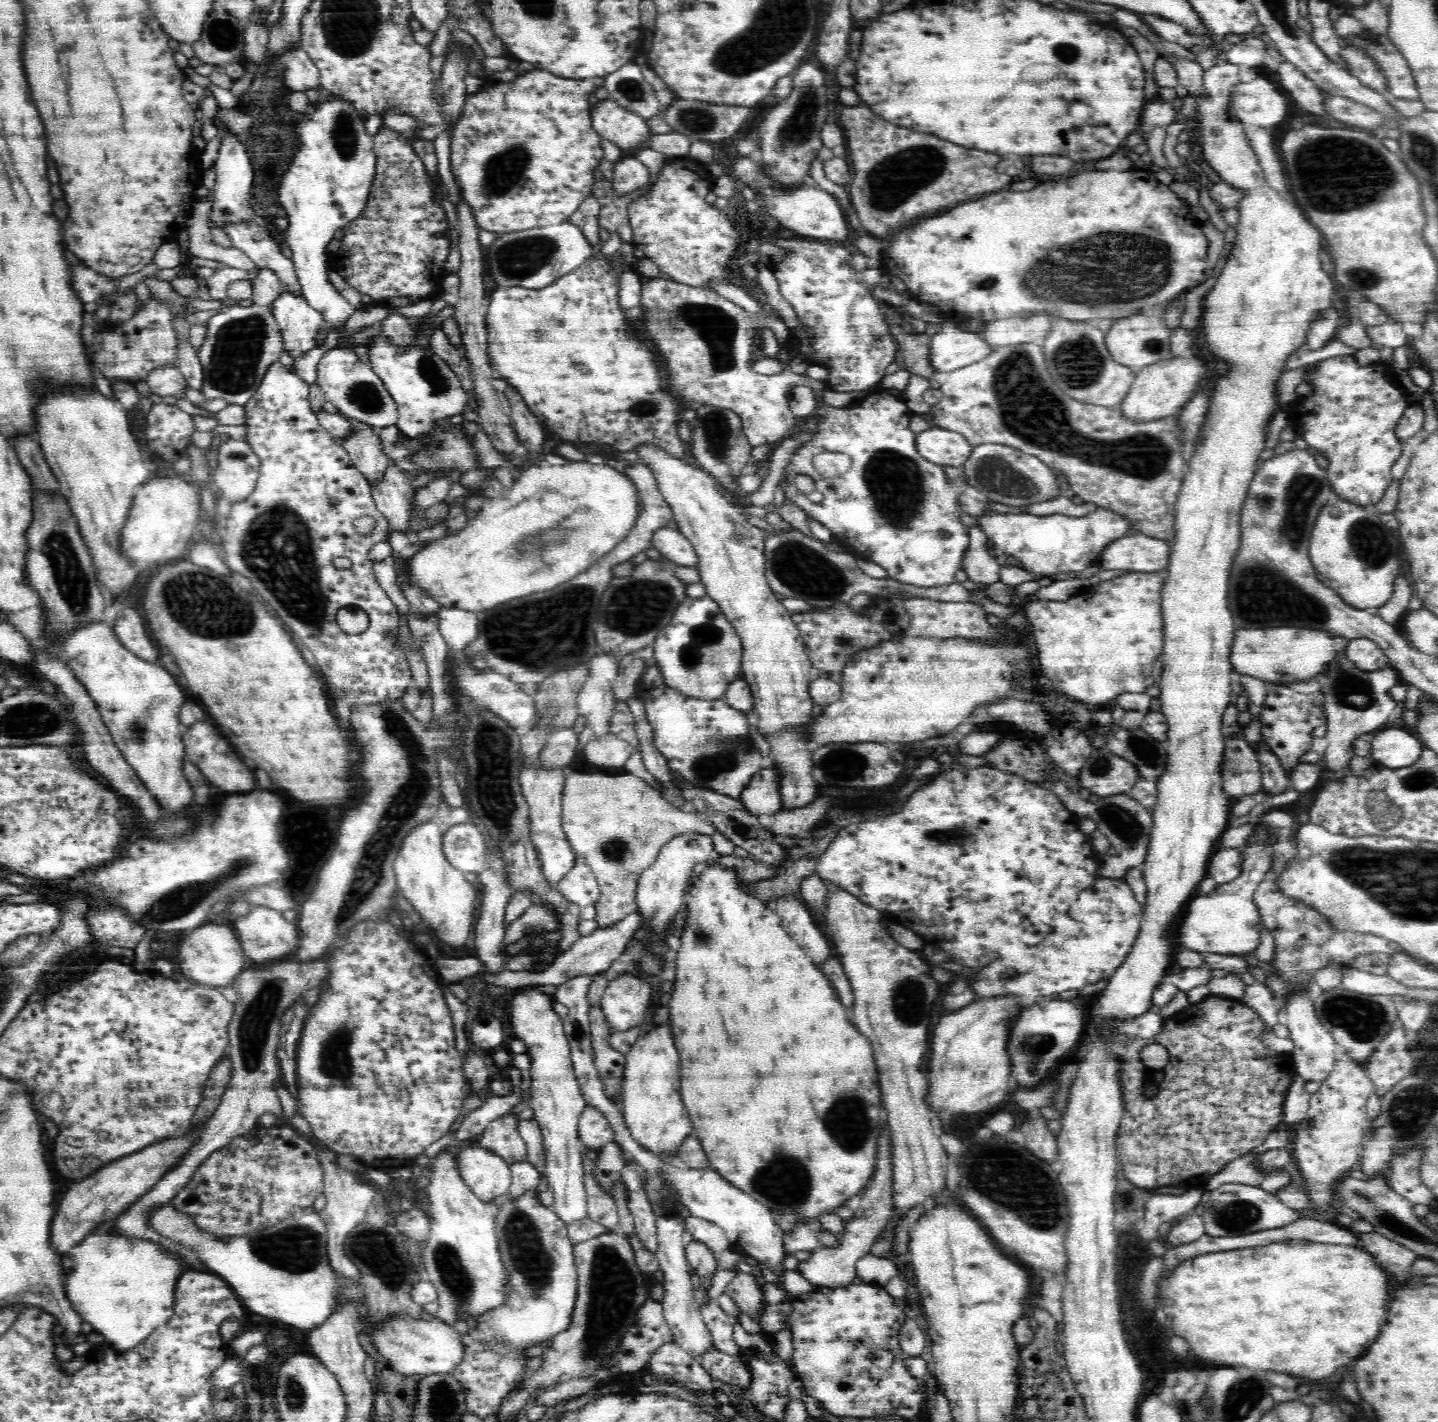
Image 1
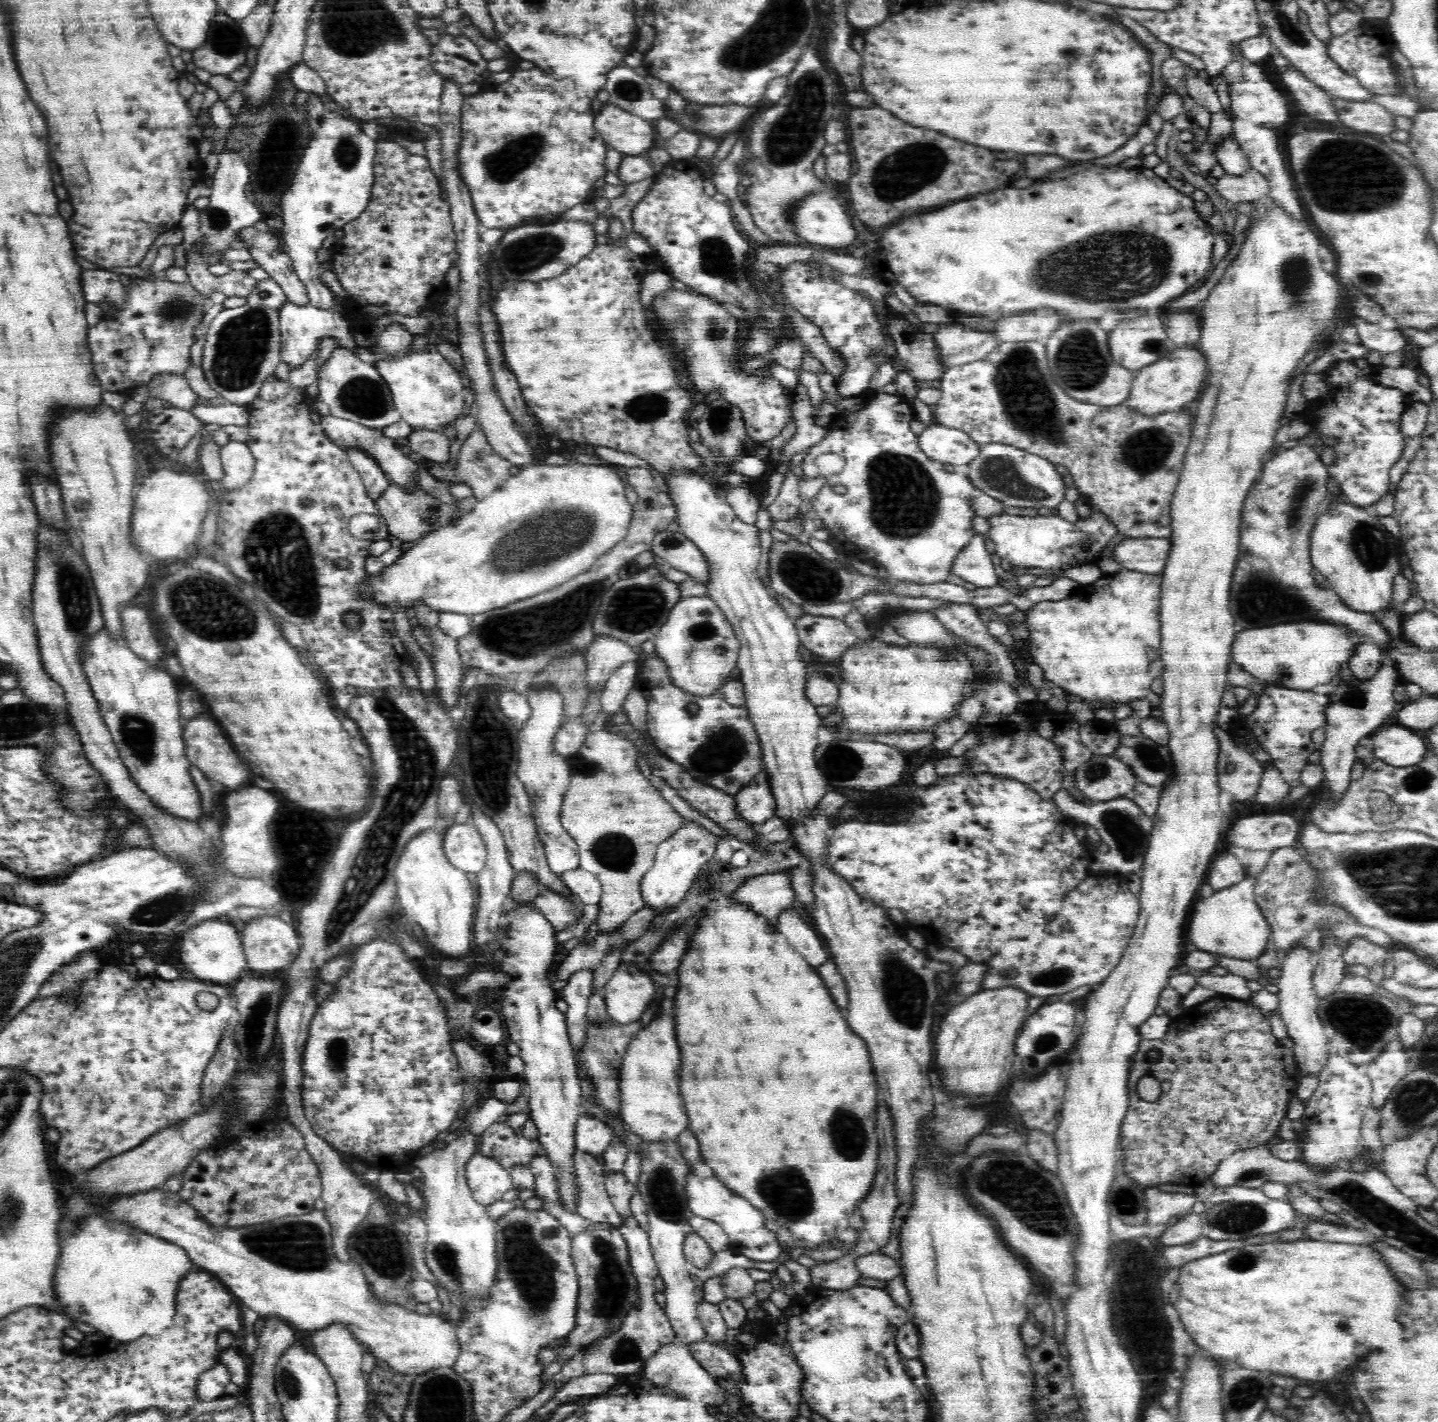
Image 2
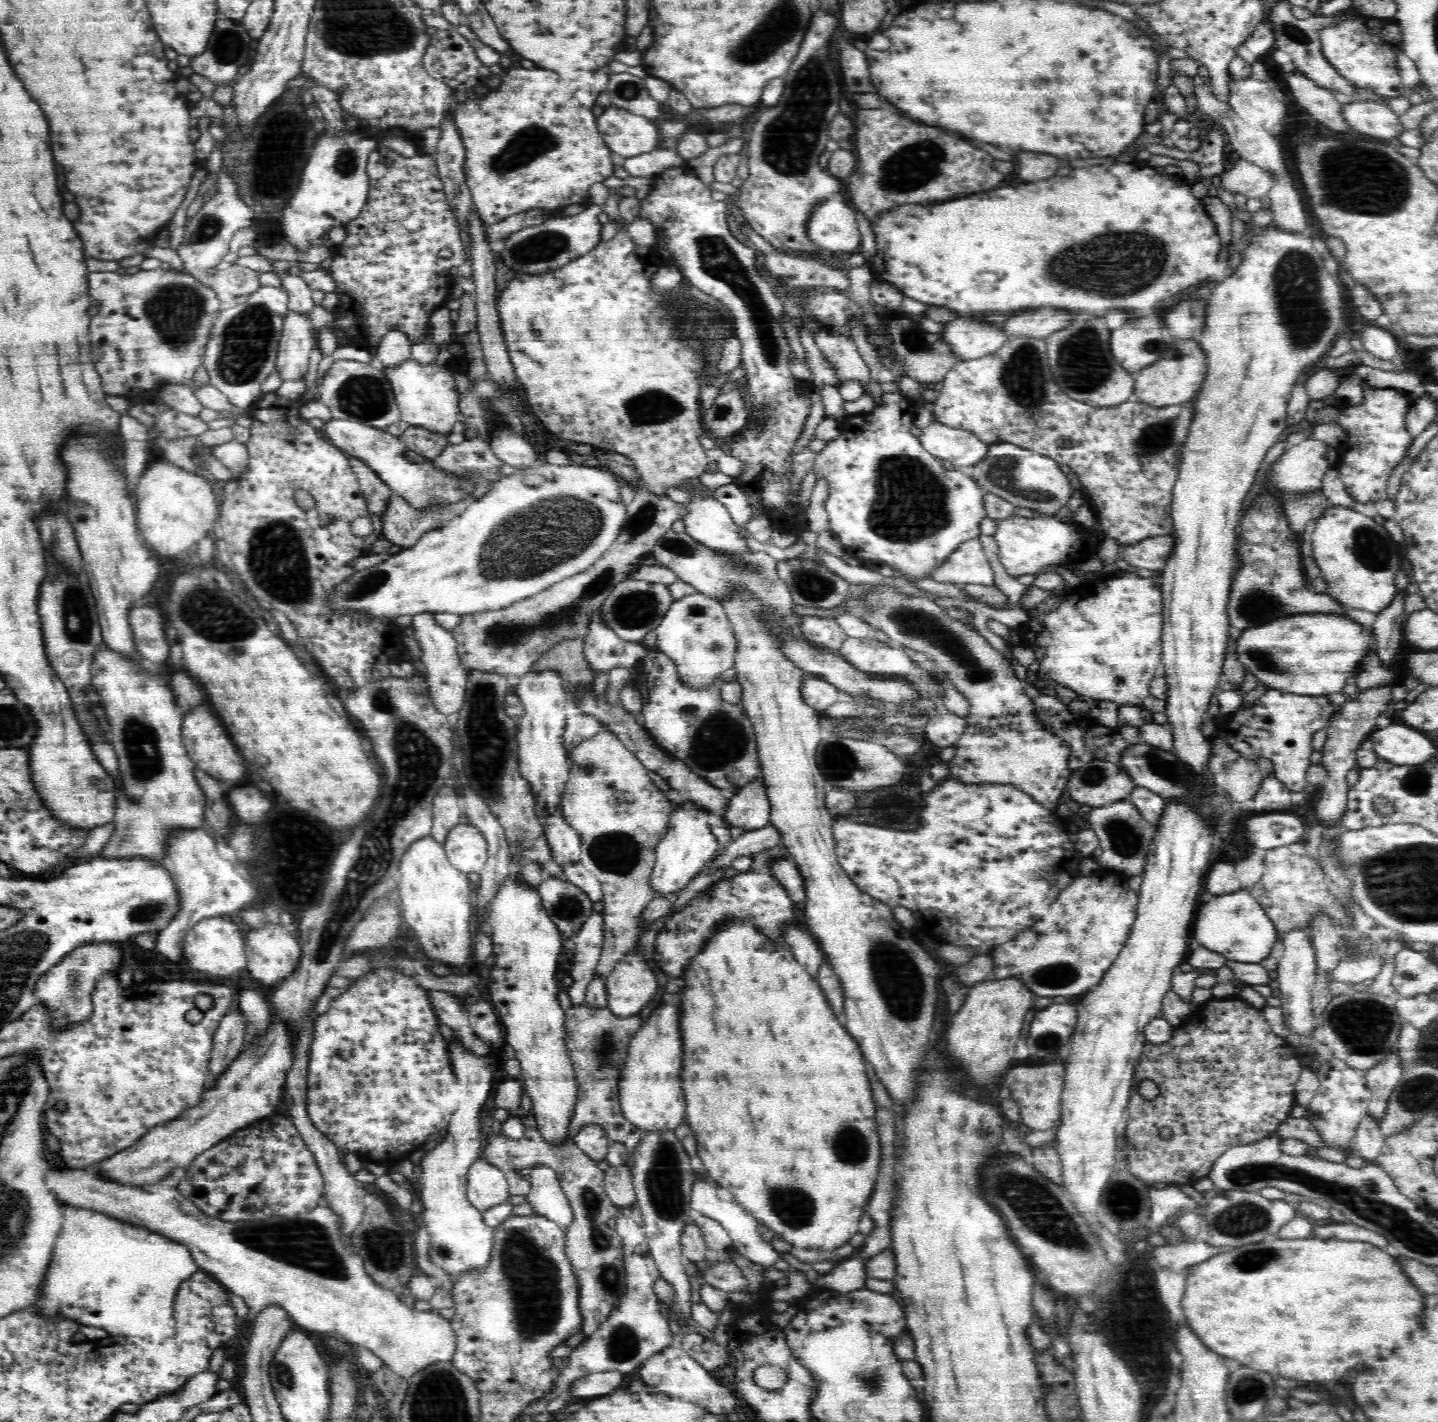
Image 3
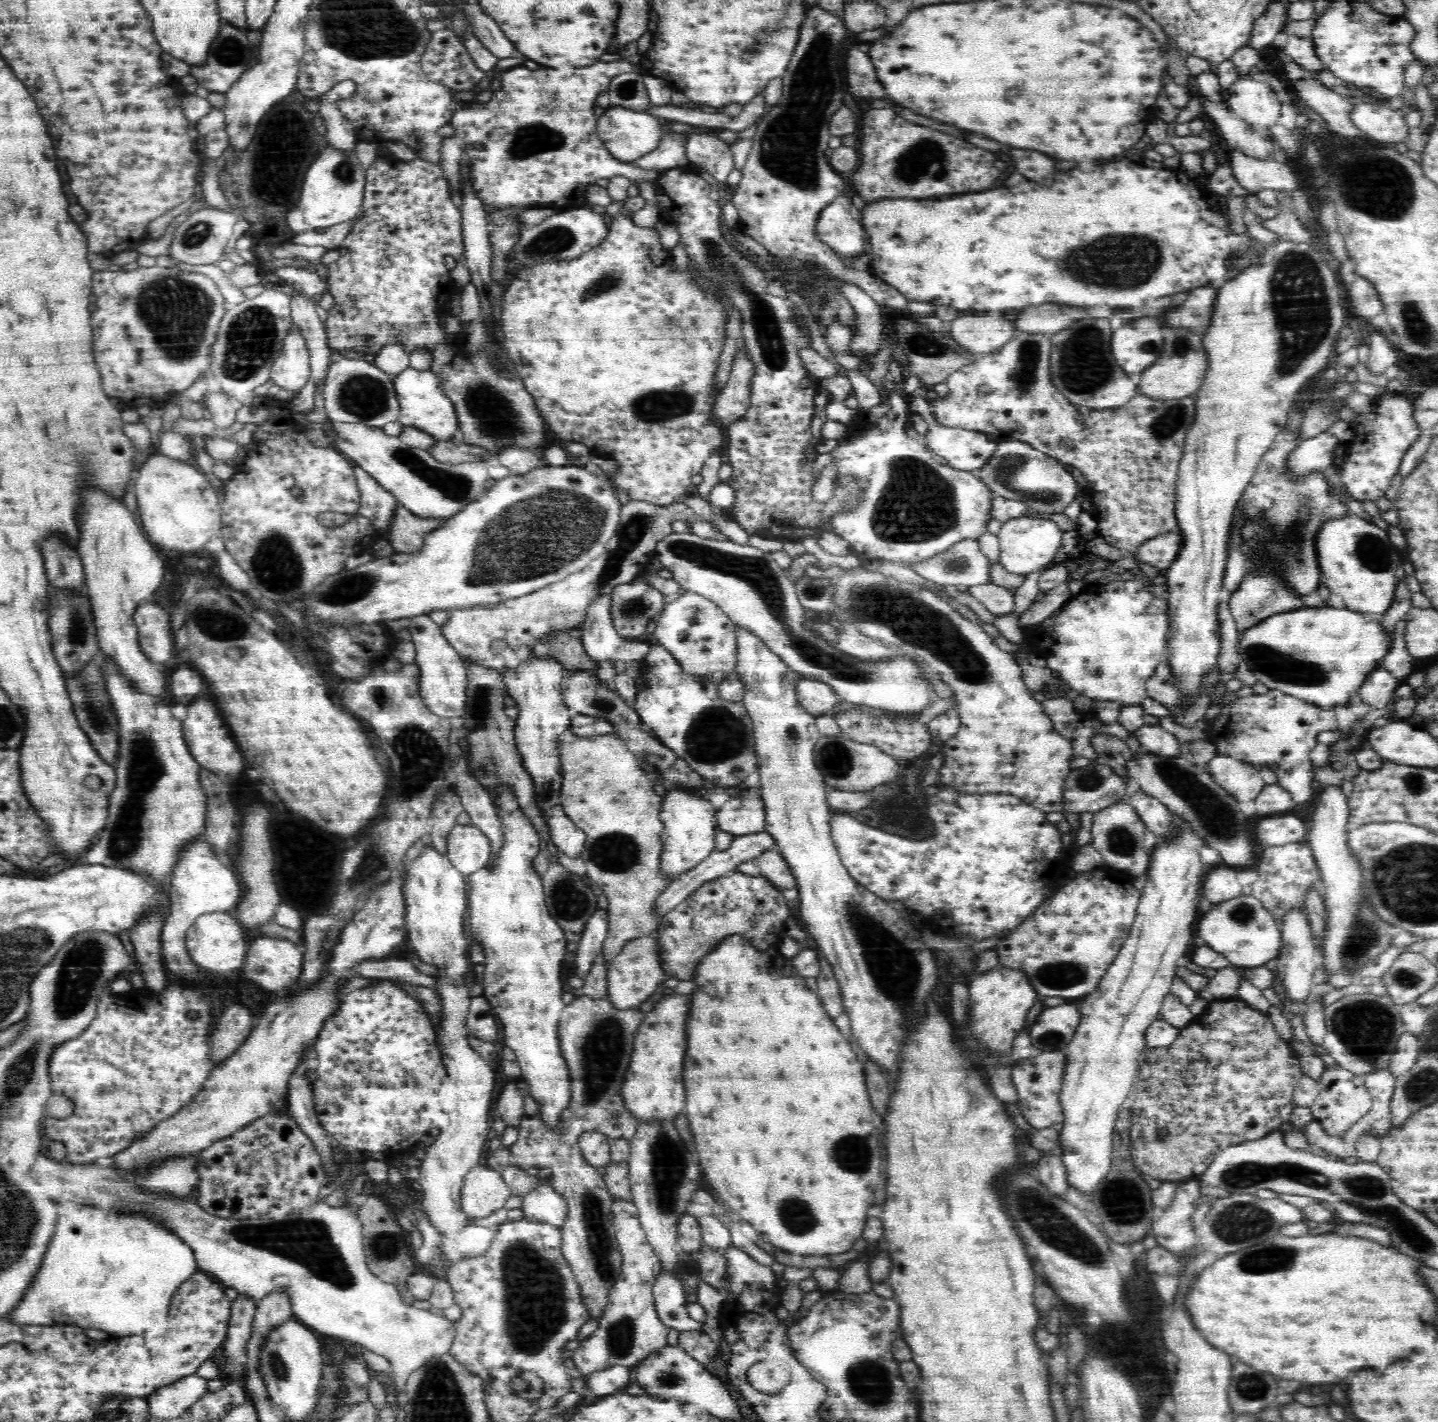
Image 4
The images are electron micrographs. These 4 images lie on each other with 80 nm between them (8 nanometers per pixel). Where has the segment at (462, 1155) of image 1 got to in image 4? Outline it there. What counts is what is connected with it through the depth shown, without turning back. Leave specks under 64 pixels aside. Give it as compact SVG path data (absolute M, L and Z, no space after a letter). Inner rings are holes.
M476 1165L467 1172L461 1186L460 1209L468 1217L484 1218L502 1208L510 1195L512 1195L512 1191L502 1178L502 1173L490 1169L489 1165Z

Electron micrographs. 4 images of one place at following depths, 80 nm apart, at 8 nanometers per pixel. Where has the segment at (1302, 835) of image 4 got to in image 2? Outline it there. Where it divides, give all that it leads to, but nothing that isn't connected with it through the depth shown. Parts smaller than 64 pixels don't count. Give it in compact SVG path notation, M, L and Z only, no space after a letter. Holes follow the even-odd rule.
M1256 811L1247 818L1240 817L1223 844L1229 848L1270 850L1293 846L1302 830L1298 820L1290 814L1270 814Z

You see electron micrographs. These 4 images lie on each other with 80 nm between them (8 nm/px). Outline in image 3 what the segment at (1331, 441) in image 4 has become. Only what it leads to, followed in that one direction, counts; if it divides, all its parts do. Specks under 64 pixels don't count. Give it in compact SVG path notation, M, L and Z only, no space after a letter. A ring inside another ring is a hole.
M1308 438L1285 449L1275 461L1272 485L1284 491L1306 491L1320 485L1330 468L1327 447L1323 441Z

